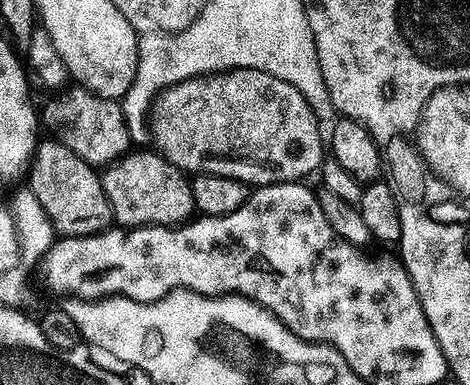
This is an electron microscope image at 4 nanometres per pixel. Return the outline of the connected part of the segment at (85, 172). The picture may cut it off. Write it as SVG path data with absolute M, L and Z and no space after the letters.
M55 139L41 140L37 144L36 152L26 170L26 185L32 189L34 198L40 204L40 209L45 212L52 228L60 237L89 237L95 233L102 233L113 224L112 208L106 199L104 188L100 183L101 174L93 166L74 155L70 147L66 147Z

